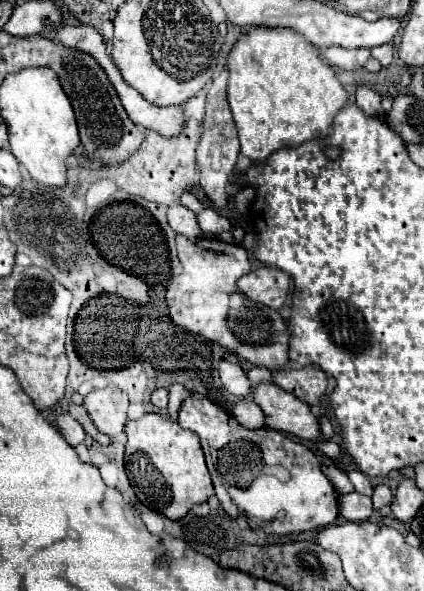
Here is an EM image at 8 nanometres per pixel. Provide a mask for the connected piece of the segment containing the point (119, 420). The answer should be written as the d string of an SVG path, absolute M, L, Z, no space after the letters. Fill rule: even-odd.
M105 387L91 391L89 395L85 395L83 405L101 433L115 437L123 431L127 423L129 401L127 401L127 393L123 393L121 389Z

